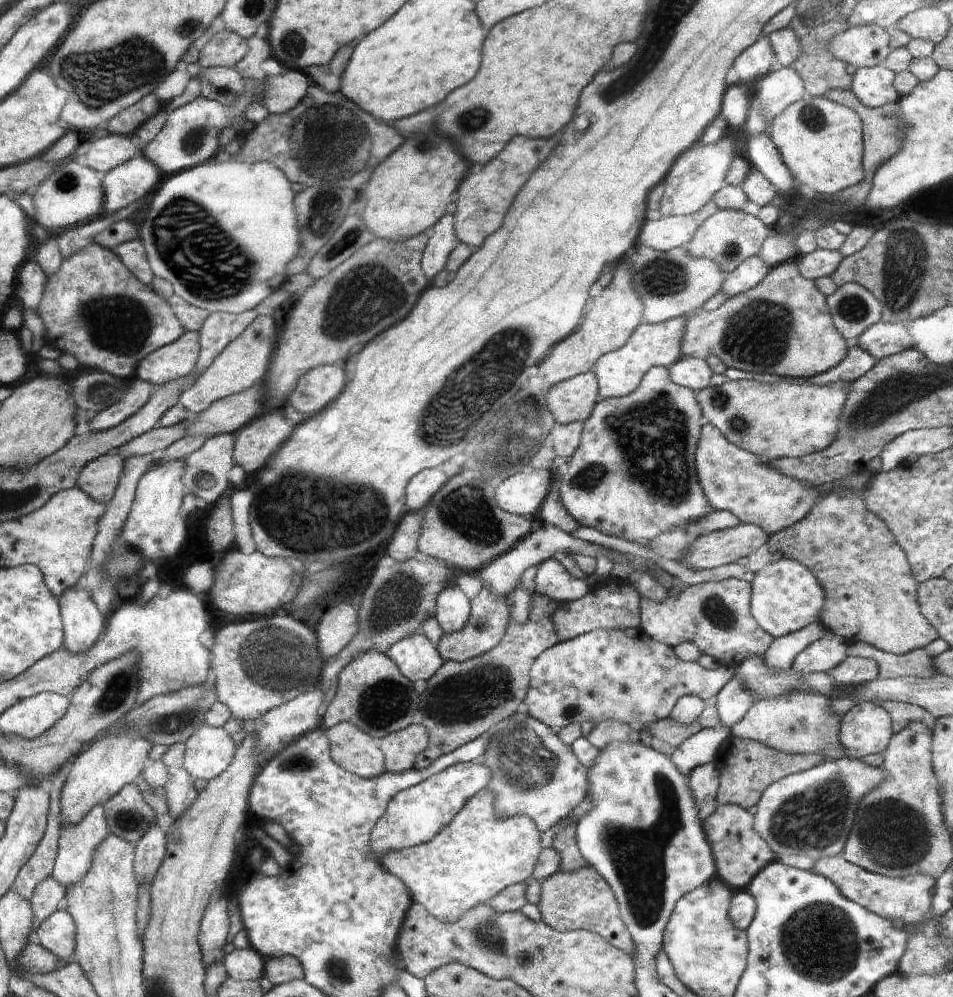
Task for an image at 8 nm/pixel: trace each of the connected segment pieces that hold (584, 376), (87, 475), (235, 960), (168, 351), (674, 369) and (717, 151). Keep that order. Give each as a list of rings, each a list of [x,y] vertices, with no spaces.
[[[594,372],[581,373],[549,392],[549,408],[560,425],[584,423],[597,407],[600,385]]]
[[[113,452],[88,464],[81,473],[78,487],[93,500],[108,505],[115,498],[124,472],[125,459],[118,452]]]
[[[251,946],[244,950],[231,948],[224,962],[229,974],[238,981],[258,980],[264,970],[262,958],[258,956],[258,952],[252,950]]]
[[[186,331],[177,342],[148,356],[141,363],[136,377],[157,387],[186,378],[197,370],[202,350],[201,332]]]
[[[684,357],[668,368],[676,385],[692,388],[694,391],[706,389],[713,376],[705,359]]]
[[[724,136],[710,146],[698,144],[698,146],[690,148],[690,152],[686,152],[686,156],[682,156],[682,160],[678,160],[678,164],[674,166],[674,172],[670,172],[670,176],[666,176],[666,192],[664,192],[659,210],[654,213],[654,216],[662,218],[694,215],[694,212],[701,211],[710,200],[713,200],[725,185],[726,176],[733,164],[733,139],[732,136]]]

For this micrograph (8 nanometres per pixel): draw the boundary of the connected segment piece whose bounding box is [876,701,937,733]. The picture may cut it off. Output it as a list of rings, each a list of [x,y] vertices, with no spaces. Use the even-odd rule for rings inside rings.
[[[887,701],[876,704],[880,704],[881,708],[884,708],[886,712],[889,713],[889,716],[892,718],[894,733],[901,732],[912,723],[924,724],[928,729],[932,729],[933,732],[935,724],[937,723],[936,718],[932,714],[915,705],[897,701]]]

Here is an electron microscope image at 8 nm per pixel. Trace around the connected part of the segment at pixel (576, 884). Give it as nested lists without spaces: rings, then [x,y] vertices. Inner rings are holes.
[[[588,866],[572,873],[556,872],[541,881],[538,906],[541,922],[557,932],[591,931],[605,938],[613,948],[622,950],[634,958],[635,946],[632,934],[621,917],[620,902],[611,886],[596,870]]]

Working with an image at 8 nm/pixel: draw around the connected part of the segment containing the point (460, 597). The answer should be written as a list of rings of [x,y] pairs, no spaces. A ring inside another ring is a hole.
[[[458,584],[438,596],[435,620],[444,634],[458,633],[469,622],[471,603]]]

